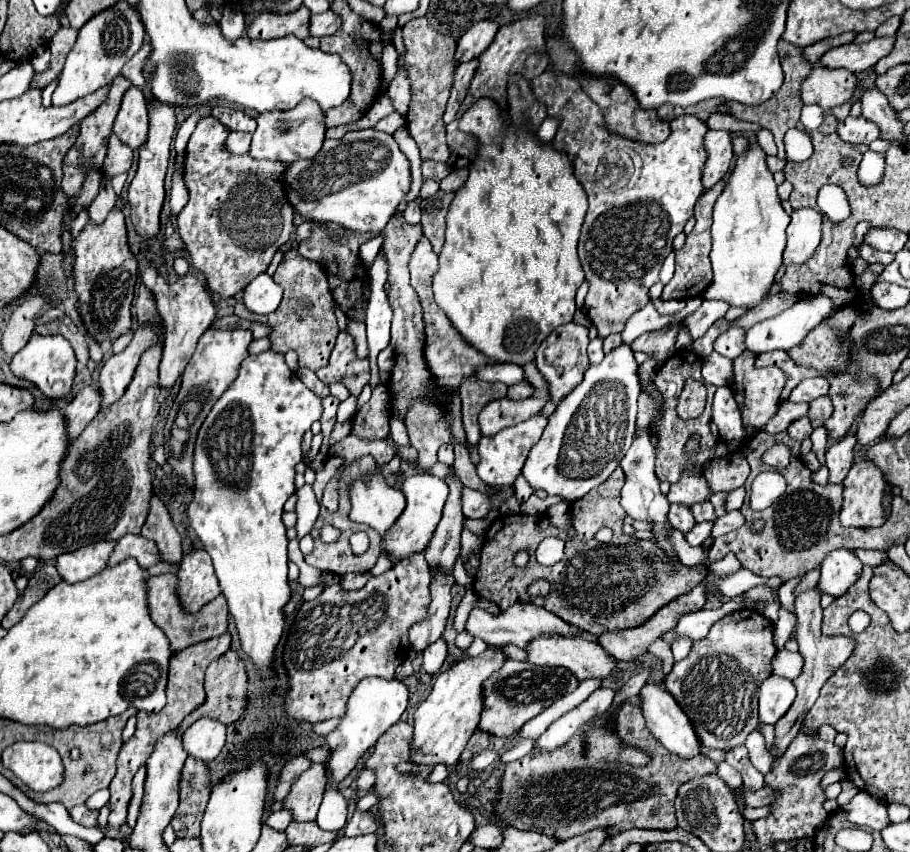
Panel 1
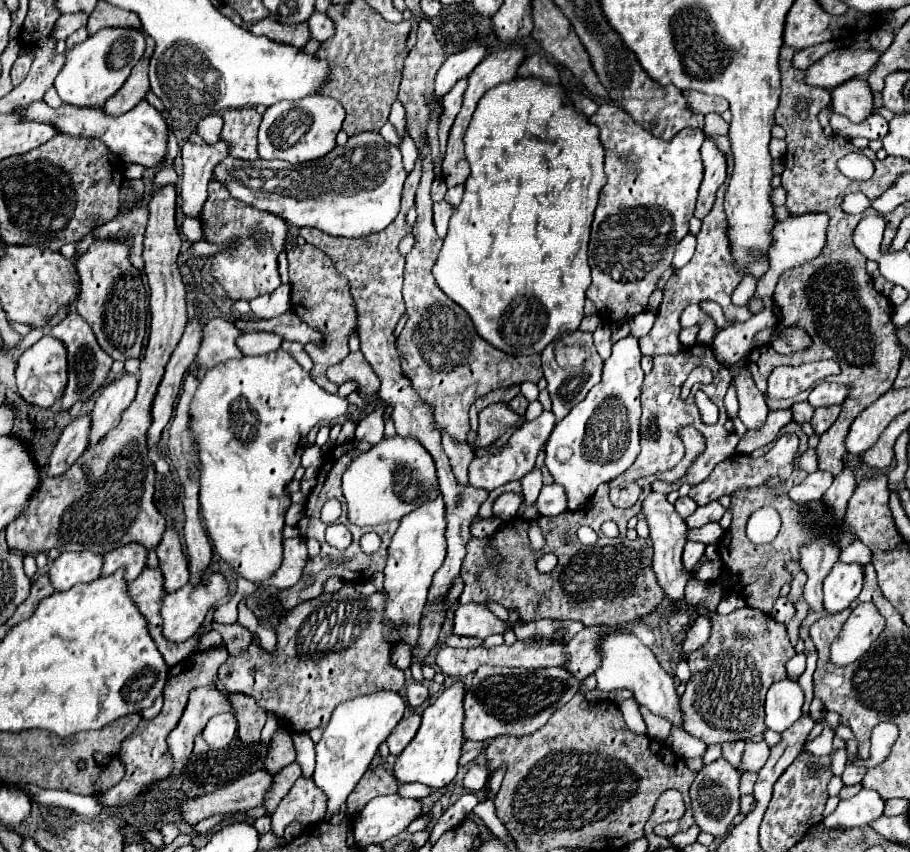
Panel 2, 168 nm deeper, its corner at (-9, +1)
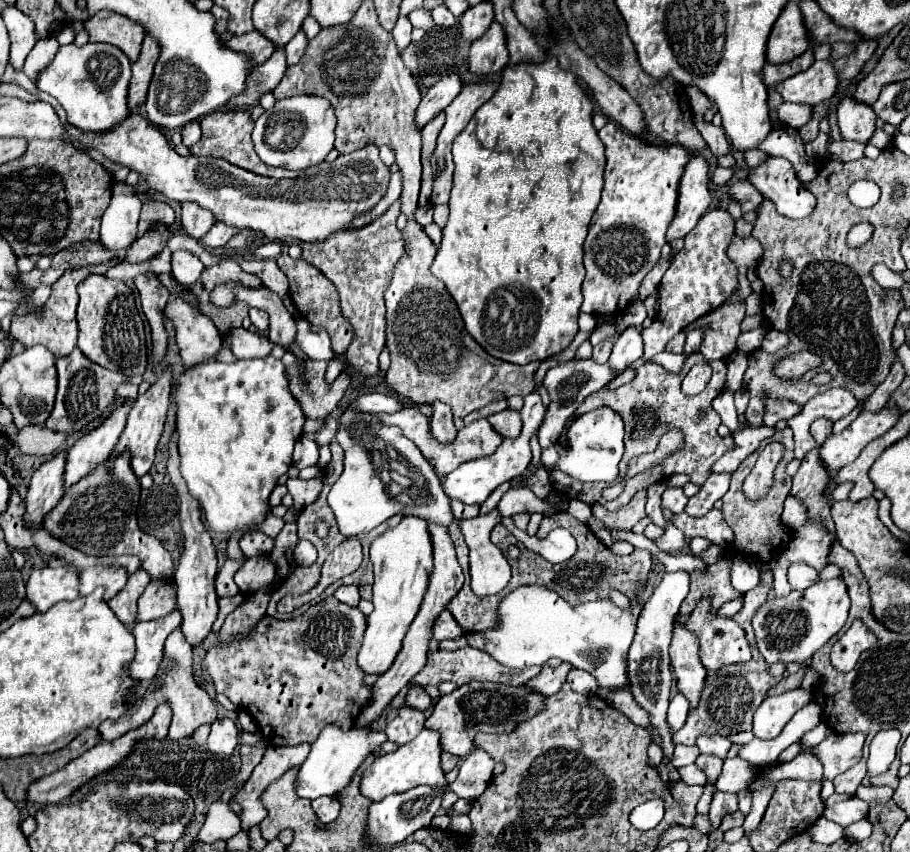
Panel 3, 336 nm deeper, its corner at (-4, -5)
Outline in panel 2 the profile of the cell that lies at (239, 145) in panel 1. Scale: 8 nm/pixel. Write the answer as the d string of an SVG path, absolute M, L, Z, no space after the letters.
M185 142L183 152L183 182L181 182L181 198L183 198L183 214L189 218L199 218L203 204L207 200L207 184L209 174L223 156L227 156L227 144L191 144Z

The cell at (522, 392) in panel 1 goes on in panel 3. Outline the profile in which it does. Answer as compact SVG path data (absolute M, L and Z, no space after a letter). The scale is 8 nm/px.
M506 408L498 414L492 414L488 418L488 422L492 424L492 428L496 432L500 432L504 438L516 438L522 430L522 420L520 420L520 412L518 410L512 410L512 408Z

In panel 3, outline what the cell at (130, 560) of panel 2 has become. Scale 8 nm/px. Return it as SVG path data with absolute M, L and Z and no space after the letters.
M92 566L80 574L80 596L88 596L96 586L106 588L106 600L122 590L128 582L128 572L124 566Z

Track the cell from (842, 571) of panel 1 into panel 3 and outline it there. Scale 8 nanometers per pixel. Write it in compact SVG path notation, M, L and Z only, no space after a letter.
M842 578L818 580L802 592L790 592L786 598L776 598L766 602L754 616L756 644L768 664L774 662L810 662L812 654L820 650L834 634L838 634L848 618L850 596L846 594L846 584Z

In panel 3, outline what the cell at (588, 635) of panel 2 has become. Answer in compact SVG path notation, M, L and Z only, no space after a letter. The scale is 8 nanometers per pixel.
M562 662L560 666L552 668L552 666L544 666L542 672L532 678L528 684L538 690L540 694L546 694L546 696L552 696L552 694L558 694L558 690L562 688L562 684L566 682L566 674L572 670L572 666L568 662Z

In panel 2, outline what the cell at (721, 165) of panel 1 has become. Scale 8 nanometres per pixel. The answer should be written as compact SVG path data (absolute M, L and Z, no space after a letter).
M705 140L701 146L701 158L703 158L703 182L699 188L699 198L697 198L697 208L695 208L695 218L703 220L715 202L715 194L717 188L725 182L727 176L727 164L725 164L725 156L723 152L717 150L715 144L711 144L711 140Z

